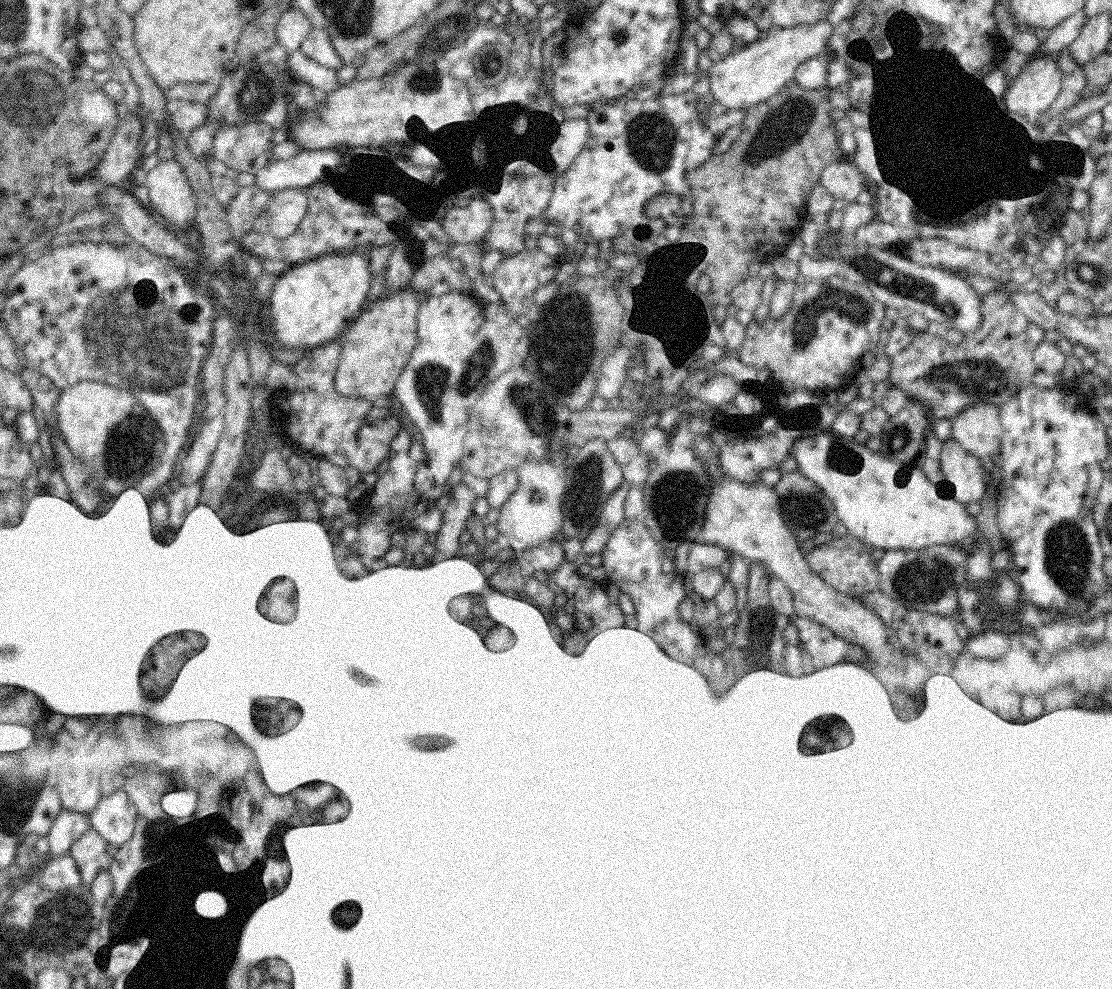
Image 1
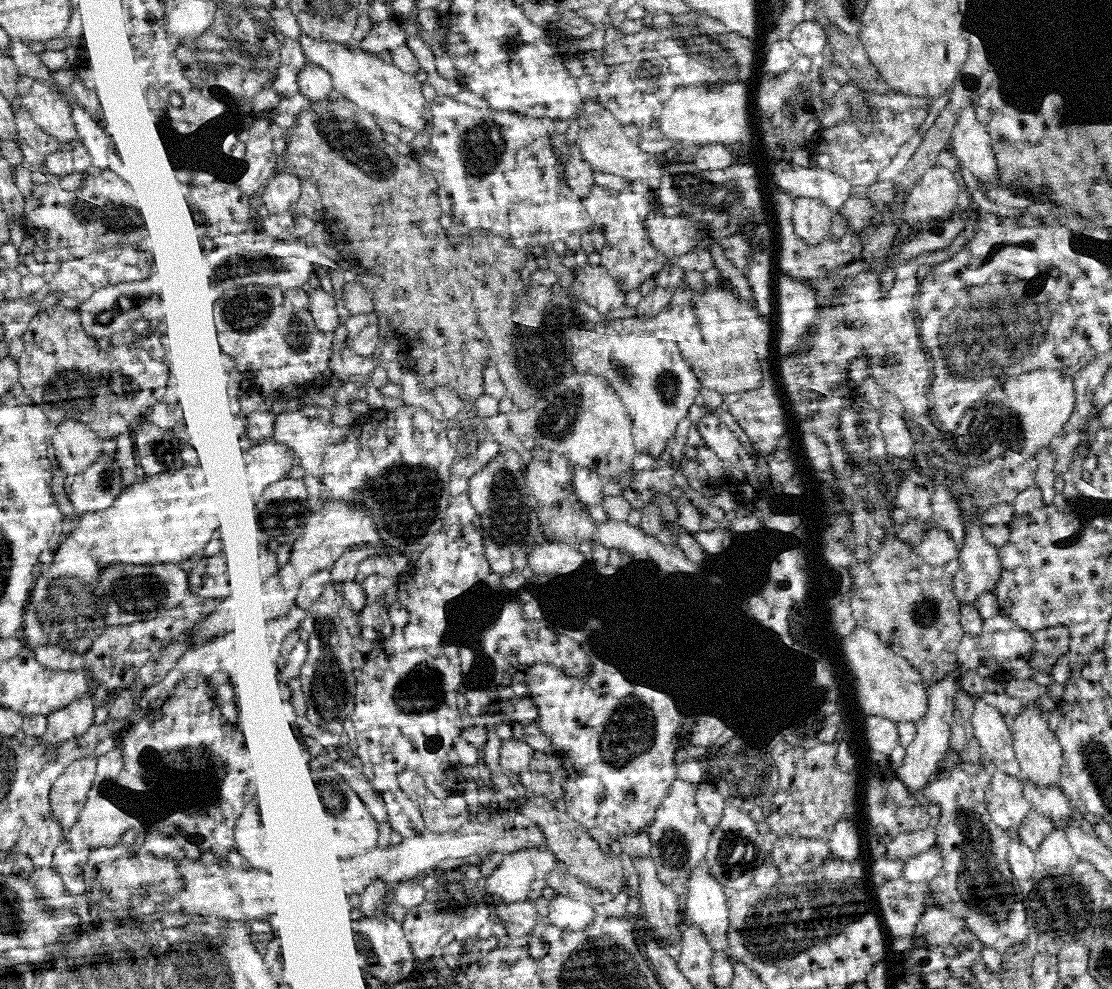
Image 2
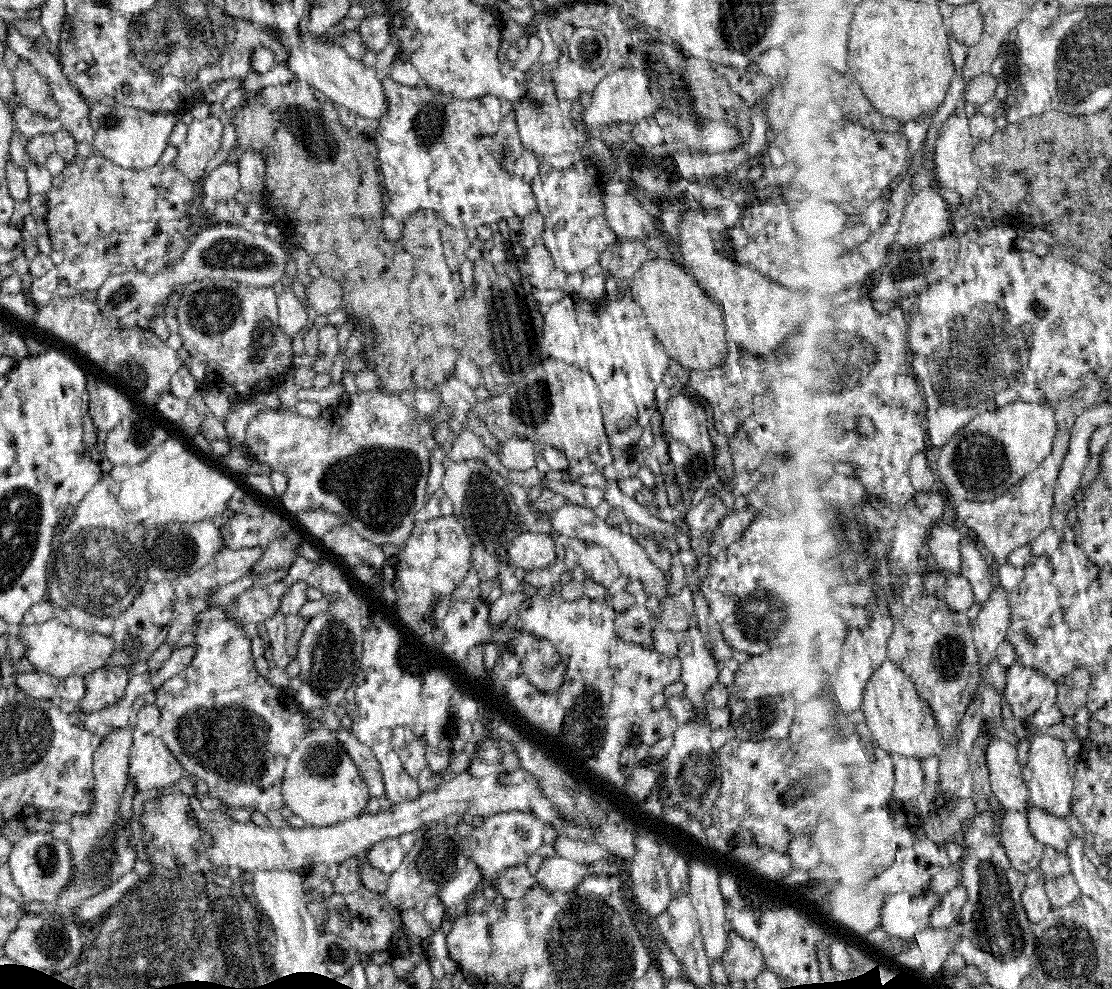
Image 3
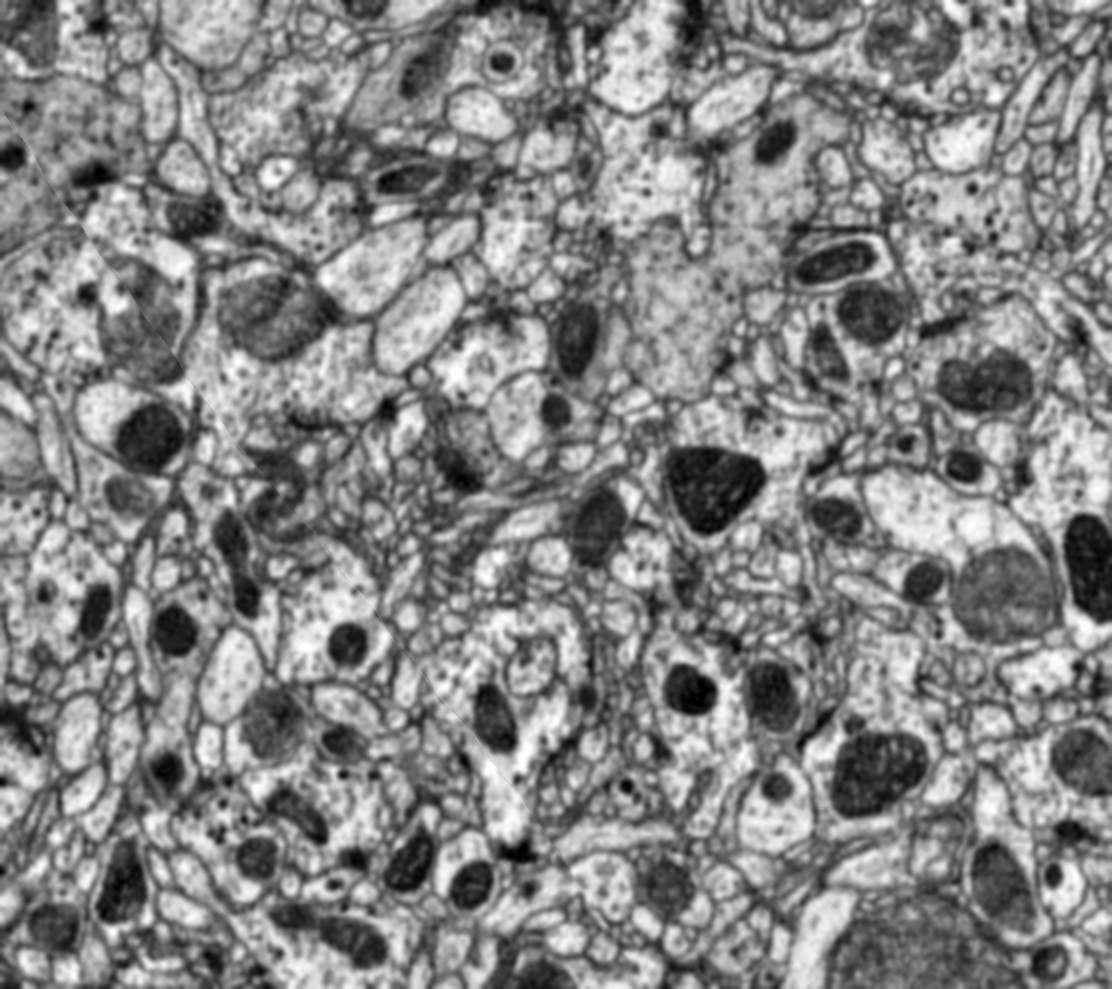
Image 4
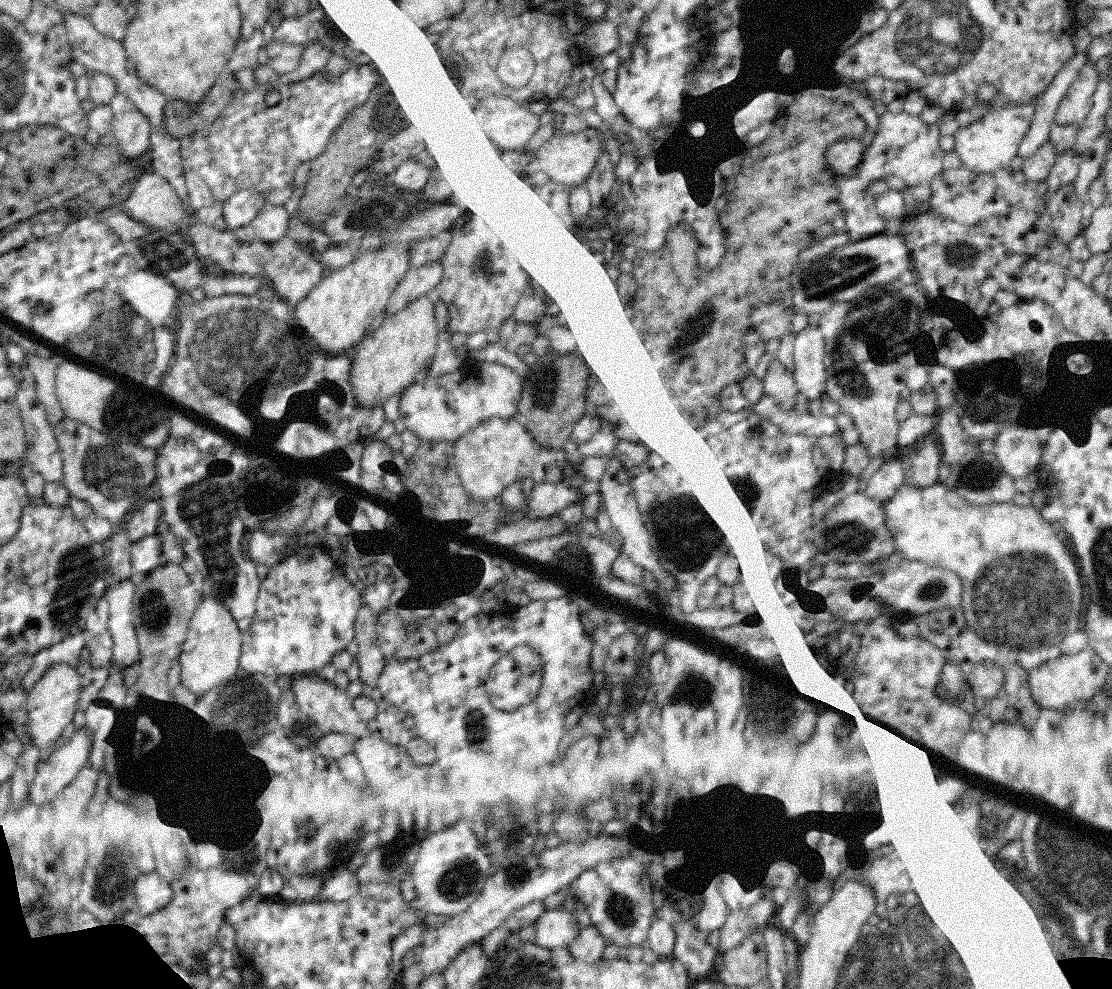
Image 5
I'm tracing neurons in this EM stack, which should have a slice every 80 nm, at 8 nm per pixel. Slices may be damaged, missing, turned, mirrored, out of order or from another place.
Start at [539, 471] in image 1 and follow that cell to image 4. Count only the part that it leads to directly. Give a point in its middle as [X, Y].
[573, 458]

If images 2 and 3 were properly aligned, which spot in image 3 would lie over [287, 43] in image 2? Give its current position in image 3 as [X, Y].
[236, 23]

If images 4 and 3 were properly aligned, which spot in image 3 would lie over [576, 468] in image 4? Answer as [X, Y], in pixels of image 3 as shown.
[511, 460]

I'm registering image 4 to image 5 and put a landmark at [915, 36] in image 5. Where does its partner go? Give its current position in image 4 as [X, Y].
[891, 38]

